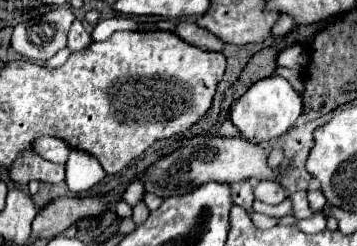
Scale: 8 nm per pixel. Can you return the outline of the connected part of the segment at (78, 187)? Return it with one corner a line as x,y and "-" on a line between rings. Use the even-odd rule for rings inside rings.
71,151
65,169
67,169
65,183
75,193
89,191
93,185
97,185
103,179
101,163
93,155
89,155
89,153

